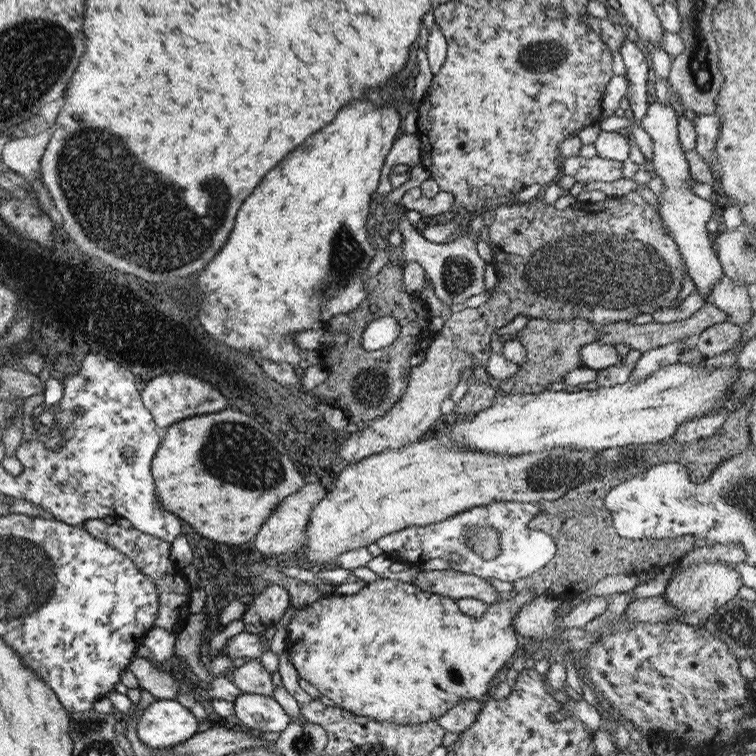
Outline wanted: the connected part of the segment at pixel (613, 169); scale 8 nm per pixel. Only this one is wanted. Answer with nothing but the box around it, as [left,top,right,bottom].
[561,154,623,183]

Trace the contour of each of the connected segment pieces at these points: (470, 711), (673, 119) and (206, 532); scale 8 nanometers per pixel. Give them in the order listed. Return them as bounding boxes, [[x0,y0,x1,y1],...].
[[437,699,484,734],[640,101,723,305],[151,410,304,544]]

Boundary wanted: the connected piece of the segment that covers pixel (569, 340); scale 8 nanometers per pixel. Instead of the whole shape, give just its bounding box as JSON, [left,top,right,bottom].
[499,318,599,394]

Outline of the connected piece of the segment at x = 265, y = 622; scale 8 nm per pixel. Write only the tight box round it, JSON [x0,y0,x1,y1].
[242,583,290,635]

